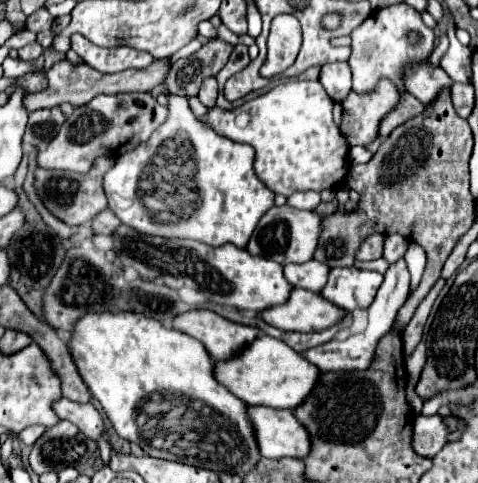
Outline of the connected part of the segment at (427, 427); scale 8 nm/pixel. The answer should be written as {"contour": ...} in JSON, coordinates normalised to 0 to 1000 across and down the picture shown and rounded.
{"contour":[[[870,859],[866,863],[866,934],[883,946],[912,946],[912,938],[937,917],[937,876],[925,859]]]}

